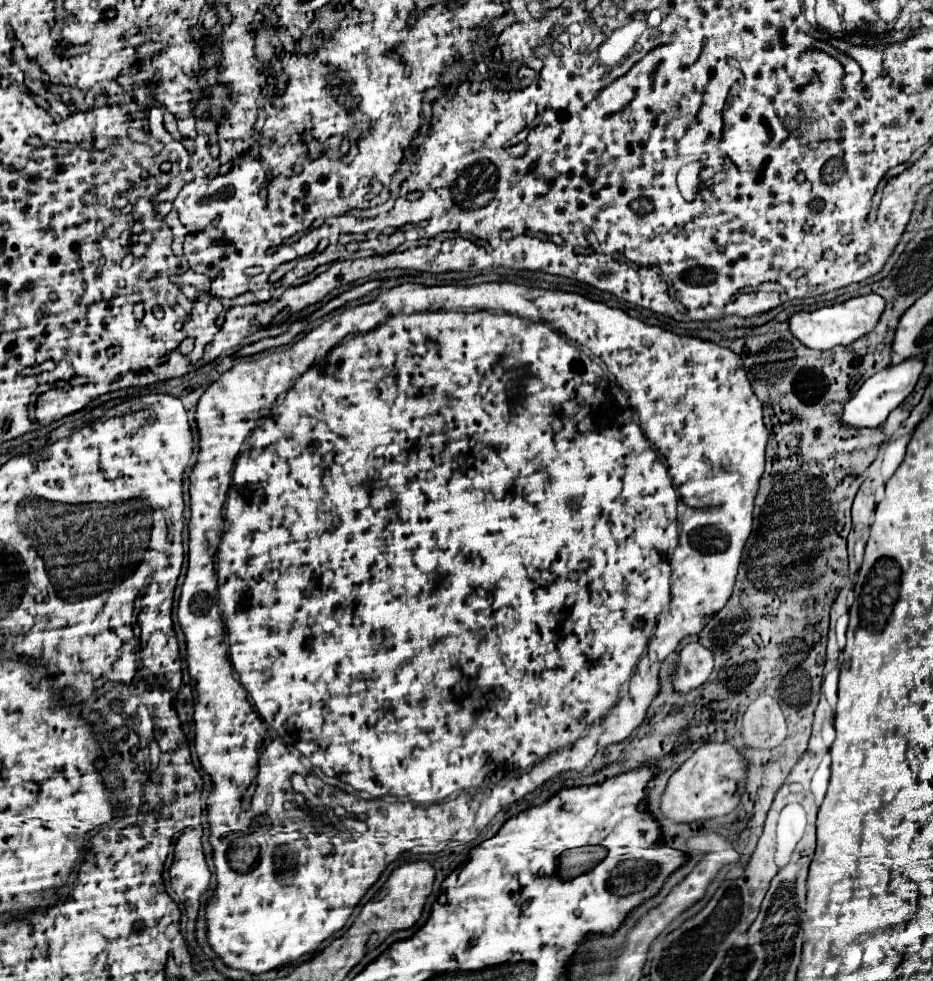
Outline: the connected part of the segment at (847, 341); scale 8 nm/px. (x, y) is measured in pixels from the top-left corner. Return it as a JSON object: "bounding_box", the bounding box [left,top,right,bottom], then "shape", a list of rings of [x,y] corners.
{"bounding_box":[789,295,885,351],"shape":[[[863,295],[863,297],[855,297],[855,299],[849,299],[841,305],[831,305],[831,307],[823,307],[823,309],[817,309],[813,313],[795,313],[791,319],[789,319],[789,327],[793,331],[793,335],[807,347],[811,349],[817,349],[817,351],[827,351],[827,349],[833,349],[837,345],[851,345],[855,343],[857,339],[861,339],[863,335],[871,333],[877,325],[877,319],[881,317],[885,309],[885,299],[881,295]]]}

